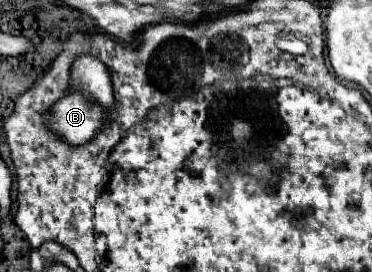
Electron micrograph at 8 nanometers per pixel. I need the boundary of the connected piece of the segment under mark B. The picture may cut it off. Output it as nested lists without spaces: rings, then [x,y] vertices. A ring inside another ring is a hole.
[[[81,54],[75,62],[73,62],[73,70],[71,70],[71,78],[73,78],[73,92],[69,96],[65,96],[61,102],[57,102],[51,112],[45,116],[49,122],[49,128],[63,136],[69,144],[79,146],[89,142],[97,130],[105,124],[105,112],[115,106],[115,98],[111,92],[111,76],[109,70],[105,68],[105,64],[89,54]]]

